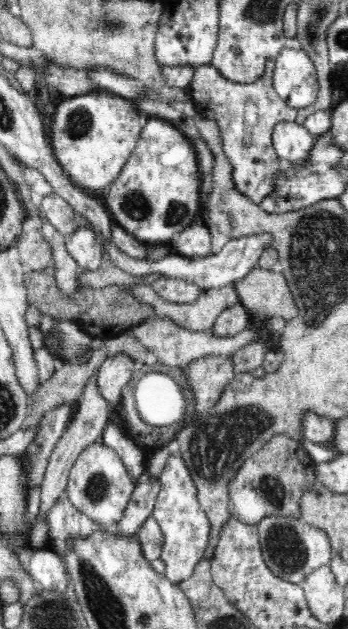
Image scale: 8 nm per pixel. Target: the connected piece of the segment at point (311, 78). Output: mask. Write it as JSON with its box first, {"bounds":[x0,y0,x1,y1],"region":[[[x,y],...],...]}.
{"bounds":[273,47,320,110],"region":[[[282,47],[274,60],[273,86],[276,94],[295,110],[316,102],[320,89],[317,71],[302,48]]]}

